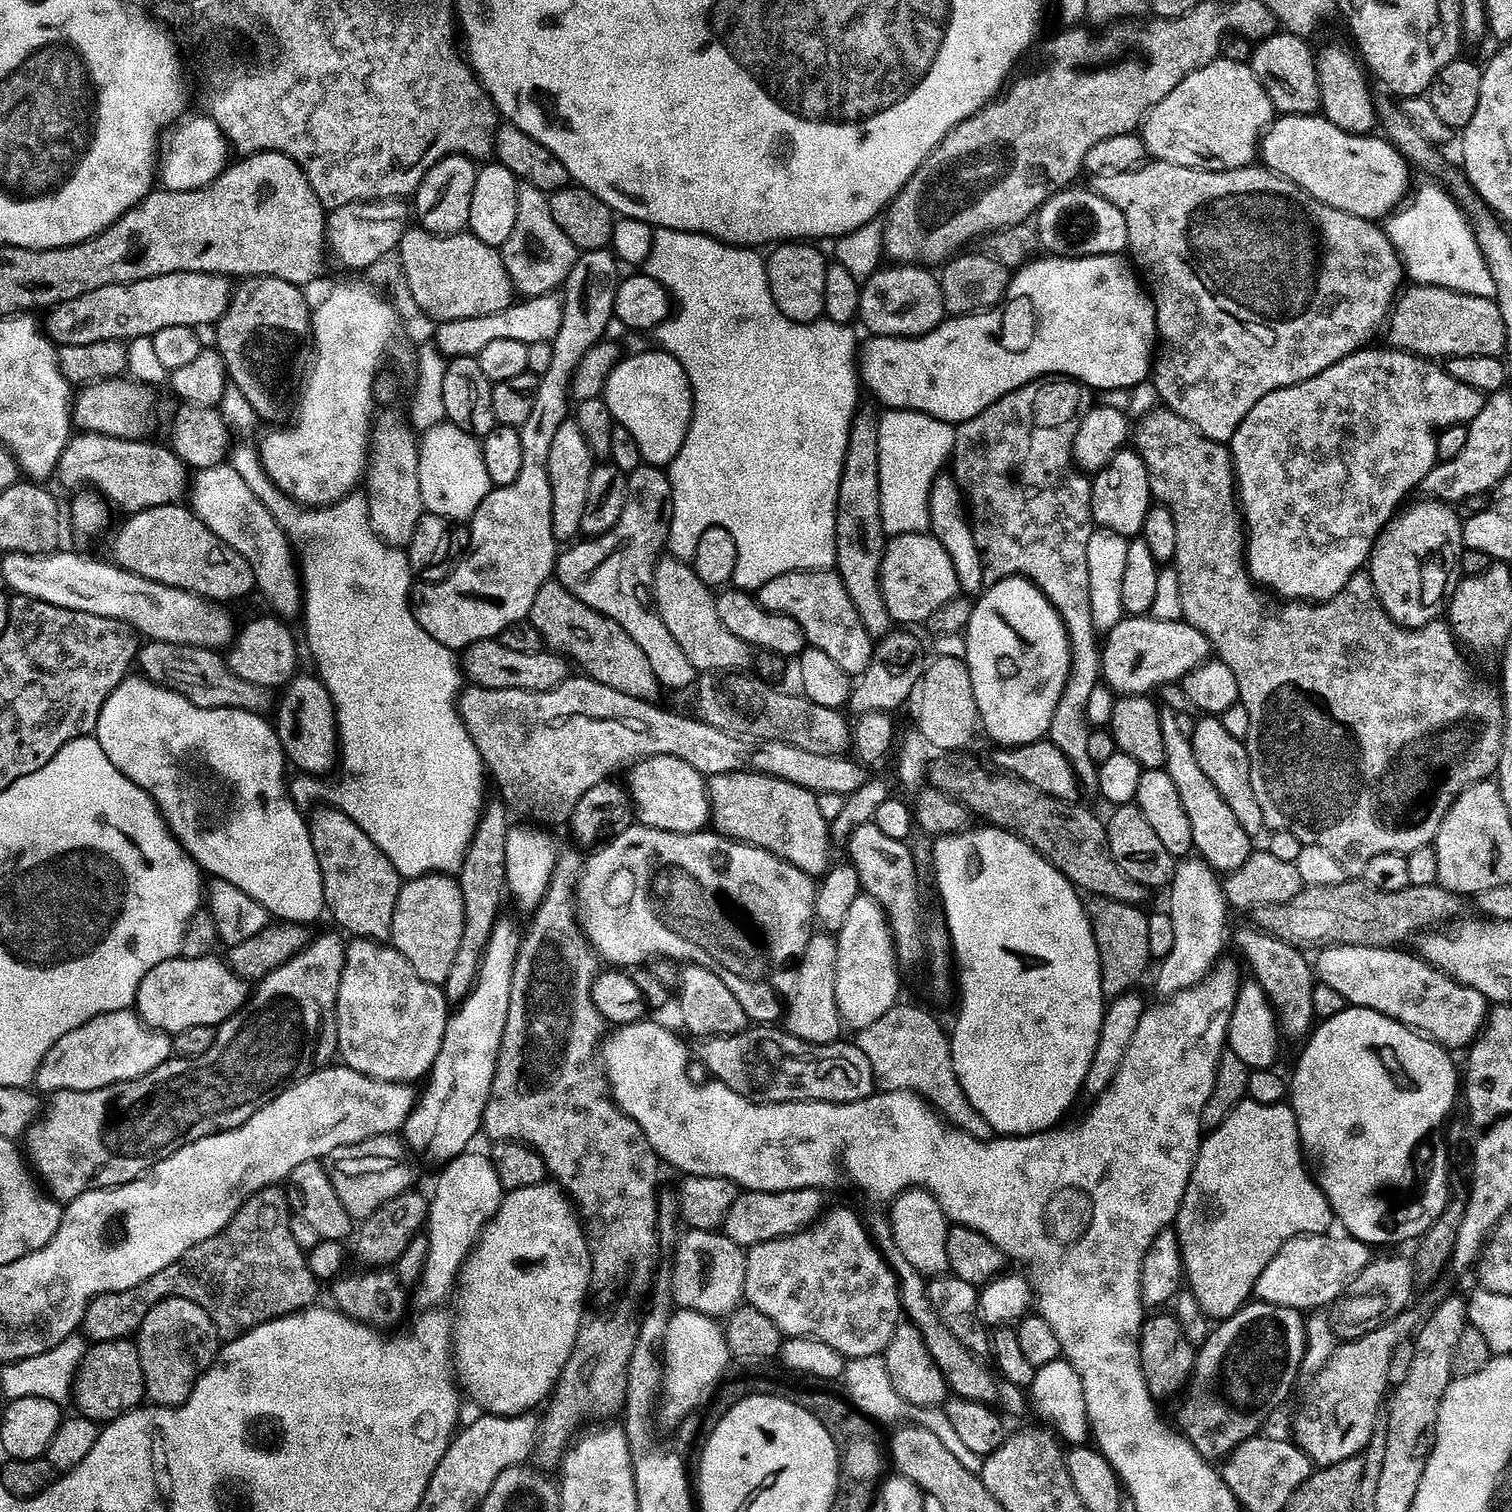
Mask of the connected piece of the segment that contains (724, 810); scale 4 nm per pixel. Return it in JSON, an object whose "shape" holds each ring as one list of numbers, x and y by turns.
{"shape":[[731,772,711,777,707,785,708,803,712,805,710,824,719,835,766,850,813,878,828,871,834,846,830,820,811,787,803,788,783,780,780,774,766,772]]}

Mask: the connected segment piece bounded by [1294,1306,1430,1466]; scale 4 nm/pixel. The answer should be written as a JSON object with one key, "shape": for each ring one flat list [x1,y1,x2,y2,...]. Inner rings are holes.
{"shape":[[1409,1307,1407,1312,1398,1314,1378,1330,1368,1332,1351,1342,1344,1342,1348,1344,1341,1343,1333,1351,1328,1363,1315,1373,1313,1380,1316,1381,1296,1420,1296,1436,1294,1435,1295,1443,1311,1458,1313,1465,1319,1466,1323,1460,1333,1460,1336,1464,1354,1459,1371,1442,1372,1435,1376,1432,1376,1423,1379,1420,1381,1423,1382,1409,1389,1395,1388,1376,1395,1348,1403,1340,1415,1337,1430,1315,1429,1309,1416,1307]]}

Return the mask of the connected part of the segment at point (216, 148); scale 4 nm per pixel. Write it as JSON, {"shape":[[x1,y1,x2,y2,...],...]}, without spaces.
{"shape":[[209,115,185,117,172,131,170,144,165,147,160,166,163,187,172,192,188,192,207,188,229,167,231,145,224,131]]}

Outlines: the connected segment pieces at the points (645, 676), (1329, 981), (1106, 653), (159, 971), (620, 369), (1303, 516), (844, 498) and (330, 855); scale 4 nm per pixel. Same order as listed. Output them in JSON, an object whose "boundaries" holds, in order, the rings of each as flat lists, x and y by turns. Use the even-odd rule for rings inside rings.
{"boundaries":[[[549,582,542,586,538,598,532,607,530,623,539,630,545,645,551,651,567,656,569,661,585,677,596,679,613,690,628,694,631,698,655,701,656,695,662,692,662,685,650,666,646,654,642,654,642,646,618,626,610,618,606,618,598,610,580,602,558,582]],[[1337,944,1335,946,1328,946,1323,949,1324,952,1320,956,1320,961,1315,961,1314,972,1318,977,1319,983,1330,986,1330,990,1338,990,1338,994,1342,994,1342,998,1346,998,1349,1005,1354,1008,1369,1008,1378,1014,1388,1016,1392,1020,1396,1020,1400,1024,1406,1025,1421,1034,1425,1034,1431,1039,1435,1040,1441,1047,1445,1047,1451,1051,1458,1052,1458,1049,1467,1049,1475,1043,1475,1040,1481,1035,1483,1028,1487,1025,1489,1017,1490,1003,1480,992,1476,991,1474,987,1466,986,1456,982,1451,976,1447,976,1445,972,1437,970,1437,968,1427,964,1419,955,1411,956,1412,952,1408,950,1397,950,1395,948,1363,948,1360,945,1344,945]],[[1155,615,1135,617,1131,619,1116,636,1106,636,1112,641,1112,648,1103,645,1102,661,1104,660,1103,683,1111,688,1117,697,1142,696,1151,693,1151,688,1159,684,1176,684,1183,681,1180,674,1180,664,1176,668,1164,668,1164,652,1204,652,1204,643,1209,641,1191,625,1176,620,1155,620],[1148,652,1160,652,1160,660,1156,660,1156,668,1148,668]],[[215,955,207,956,201,960,185,960,177,958,162,962,156,966,142,982,136,995,135,1011,149,1028,160,1034,179,1034,190,1030,194,1026,216,1028,225,1020,235,1017,236,1011,244,1004,244,999,249,999,250,988,244,980,240,979,223,959,216,960]],[[663,350,640,352,621,359,604,387,603,399,612,411,612,419,625,428,640,448,645,465,667,469,678,458,692,425,692,384,686,370]],[[1377,346,1369,347,1367,350,1361,350,1354,353,1352,356,1347,356,1342,362,1338,362,1334,366,1330,366,1330,370,1326,370,1322,374,1318,374,1314,378,1310,378,1304,384,1299,384,1293,388,1275,390,1272,394,1266,394,1266,398,1262,398,1262,402,1258,402,1254,406,1254,410,1248,412,1247,418,1242,422,1242,426,1238,426,1238,430,1234,434,1234,438,1230,441,1230,451,1232,454,1232,463,1236,470,1236,486,1238,489,1238,503,1242,509,1242,519,1246,525,1246,567,1249,576,1252,578,1253,584,1259,586,1261,589,1273,588,1278,595,1281,596,1281,601,1284,602,1323,602,1326,600,1333,600,1338,593,1350,582,1350,578,1357,575,1369,563,1369,557,1372,554,1372,549,1376,544,1376,540,1379,538,1380,533,1385,526,1391,522,1394,516,1397,515,1400,503,1411,494,1412,491,1419,489,1425,478,1432,473,1433,468,1436,467,1439,437,1445,429,1452,428,1456,425,1469,425,1472,422,1468,416,1478,418,1478,414,1482,414,1486,410,1486,396,1481,392,1479,396,1476,396,1478,389,1472,389,1466,385,1464,388,1460,388,1462,382,1458,382,1457,378,1452,377,1444,366,1439,363,1433,362,1431,359,1423,356,1414,356,1411,352,1401,352,1399,350,1387,350,1383,352,1382,349,1376,348],[1324,540,1328,540,1328,556,1332,556,1332,560,1324,560]],[[864,409,852,421,845,468,839,486,839,506,836,509,836,568,866,630,873,638,883,638,894,628,879,582,880,562,886,550,886,533,881,520,879,494,878,424,877,413]],[[322,806,313,812,315,814,310,818,309,828,319,866,322,867,324,900,329,913,332,912,335,920,345,929,342,930,350,932,349,935,353,937,389,941,398,894,404,885,403,877,400,877,397,868,386,858,385,852,345,812,331,806]]]}

